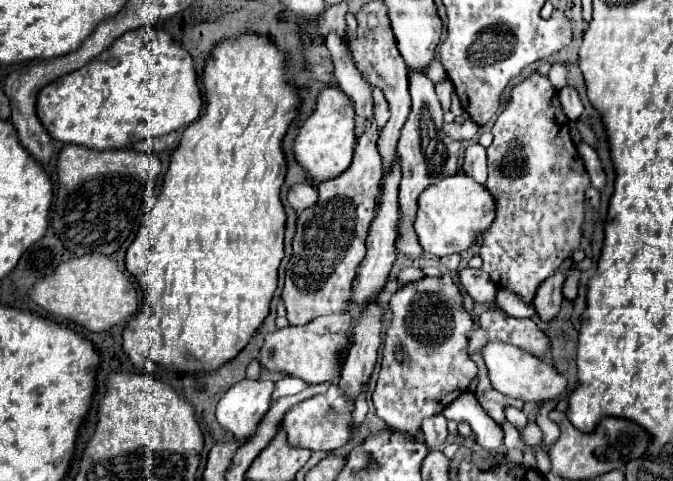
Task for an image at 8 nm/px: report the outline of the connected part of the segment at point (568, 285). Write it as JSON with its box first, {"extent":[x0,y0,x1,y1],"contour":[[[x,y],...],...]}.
{"extent":[563,268,581,300],"contour":[[[574,268],[569,270],[569,274],[565,280],[565,286],[563,286],[563,294],[565,294],[565,298],[575,300],[575,296],[577,296],[577,288],[579,288],[580,278],[581,271]]]}

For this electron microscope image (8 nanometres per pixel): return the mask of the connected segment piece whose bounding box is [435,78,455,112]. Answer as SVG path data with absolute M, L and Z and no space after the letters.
M449 78L437 82L437 84L435 84L435 90L437 90L437 96L439 96L443 111L449 111L451 106L451 96L453 92L455 92L455 90L453 90L453 84L449 82Z

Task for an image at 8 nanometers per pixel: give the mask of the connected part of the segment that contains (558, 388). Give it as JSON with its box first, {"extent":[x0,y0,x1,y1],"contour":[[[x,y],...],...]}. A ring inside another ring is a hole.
{"extent":[483,342,567,404],"contour":[[[491,342],[483,350],[483,358],[485,358],[493,386],[505,396],[519,398],[523,402],[543,404],[547,400],[557,400],[567,390],[565,376],[561,376],[551,364],[539,358],[533,358],[531,354],[519,350],[517,346],[503,344],[503,342]]]}

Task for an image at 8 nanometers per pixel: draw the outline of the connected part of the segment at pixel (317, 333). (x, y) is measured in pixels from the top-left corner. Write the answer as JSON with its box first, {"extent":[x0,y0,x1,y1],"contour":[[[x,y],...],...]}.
{"extent":[259,314,351,384],"contour":[[[335,314],[335,316],[321,316],[303,326],[287,326],[275,330],[265,336],[261,346],[259,362],[269,370],[283,370],[289,376],[303,378],[311,384],[321,382],[337,382],[341,376],[341,366],[345,360],[345,350],[349,346],[349,328],[351,328],[351,314]]]}

